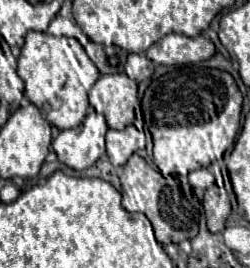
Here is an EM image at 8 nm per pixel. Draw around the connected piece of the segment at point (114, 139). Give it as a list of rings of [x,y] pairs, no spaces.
[[[129,125],[121,131],[109,129],[106,133],[105,142],[111,163],[113,165],[125,165],[133,153],[145,149],[146,137],[143,131]]]

